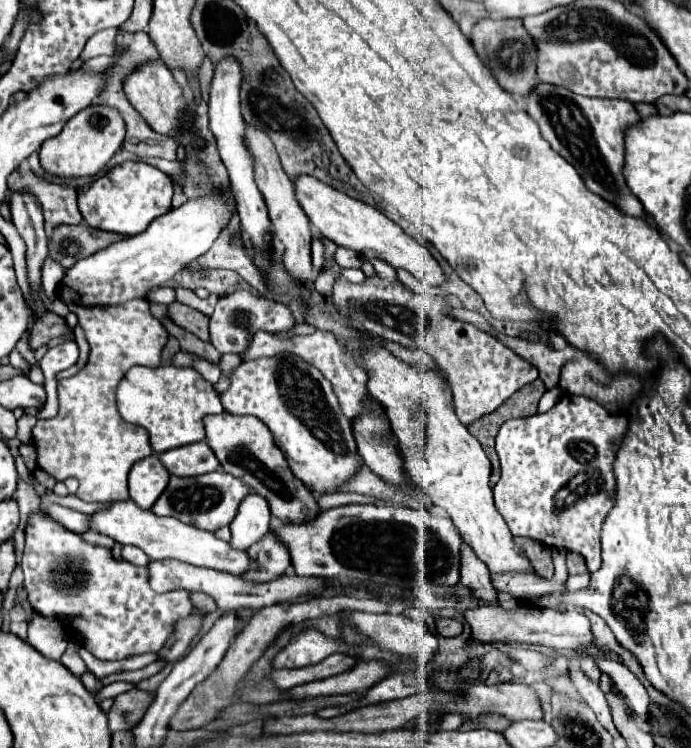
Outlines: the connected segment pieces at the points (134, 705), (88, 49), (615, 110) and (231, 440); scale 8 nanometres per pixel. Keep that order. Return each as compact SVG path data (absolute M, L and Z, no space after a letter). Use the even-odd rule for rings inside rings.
M131 689L131 691L117 695L113 699L113 707L107 713L109 729L125 731L125 729L135 727L145 715L151 701L153 701L153 695L147 691L139 691L139 689Z
M105 29L105 31L95 33L95 35L87 41L87 45L85 45L85 49L83 49L83 53L81 53L79 59L81 59L81 61L89 61L89 59L93 59L95 55L113 55L115 33L117 33L117 29Z
M537 83L527 95L523 95L527 113L535 119L541 129L541 135L551 143L551 147L563 155L583 177L585 185L607 199L609 203L617 205L623 213L645 217L643 205L627 191L625 179L621 175L623 167L623 131L639 121L639 115L633 103L623 99L595 99L571 93L565 87Z
M219 413L219 415L207 415L203 419L205 431L207 431L207 445L213 449L215 457L219 459L221 467L247 483L251 491L257 495L263 495L269 501L271 513L277 519L287 521L307 521L313 519L319 513L319 507L315 503L313 493L291 475L291 469L287 467L287 461L283 459L283 453L273 443L273 435L267 429L265 423L251 415L231 415L231 413Z

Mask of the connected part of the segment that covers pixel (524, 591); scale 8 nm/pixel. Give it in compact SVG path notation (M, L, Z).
M551 549L551 555L555 563L553 579L539 579L533 574L525 573L491 573L491 583L497 587L497 591L505 591L523 599L561 593L563 581L567 579L567 569L565 569L567 549Z

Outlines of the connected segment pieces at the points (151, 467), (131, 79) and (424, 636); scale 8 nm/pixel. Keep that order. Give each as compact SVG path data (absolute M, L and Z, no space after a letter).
M153 453L143 461L135 463L129 473L129 497L141 507L151 509L157 497L169 483L169 473L165 465L159 461L159 455Z
M145 61L137 65L123 81L125 95L129 101L135 105L137 111L147 119L147 123L165 135L175 135L177 133L177 119L181 109L185 109L185 99L183 99L183 89L177 85L173 79L171 71L161 63L161 61Z
M353 611L353 615L349 615L349 621L353 625L357 625L357 629L371 637L373 641L379 643L379 647L383 649L389 649L397 655L403 655L403 657L419 657L419 667L425 667L427 661L431 661L433 657L433 651L437 649L437 639L433 637L433 633L425 627L425 623L421 621L413 621L413 619L407 619L403 615L391 615L391 613L383 613L383 615L373 615L373 613L359 613L359 611Z

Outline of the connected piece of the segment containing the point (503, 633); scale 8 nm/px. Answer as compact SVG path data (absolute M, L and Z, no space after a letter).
M481 605L475 609L465 609L463 617L471 627L471 637L467 639L467 647L479 643L495 643L495 641L535 643L547 647L589 647L595 641L591 631L591 621L577 609L561 613L553 609L529 609L529 607L505 609L501 605L497 607Z

